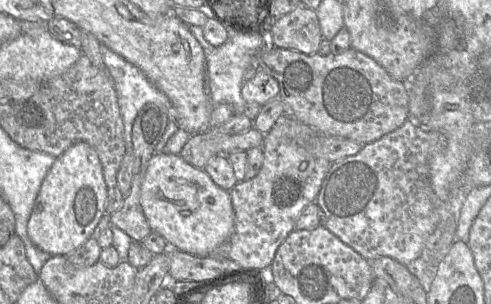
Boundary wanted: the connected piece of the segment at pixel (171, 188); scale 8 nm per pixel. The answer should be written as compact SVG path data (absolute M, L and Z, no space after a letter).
M156 152L148 162L141 185L140 203L152 232L161 235L174 248L199 257L218 255L218 248L234 232L235 214L230 191L219 187L208 173L186 162L179 154Z

